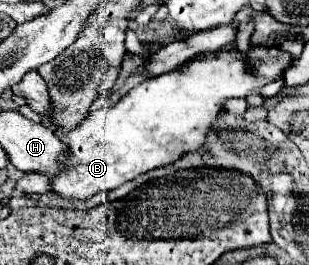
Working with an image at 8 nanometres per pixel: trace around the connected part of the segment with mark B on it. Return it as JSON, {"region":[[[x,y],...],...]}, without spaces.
{"region":[[[253,47],[249,61],[251,71],[237,51],[203,55],[183,67],[143,81],[117,105],[91,111],[73,131],[61,135],[67,149],[59,159],[61,171],[51,177],[51,191],[63,199],[89,199],[201,147],[225,99],[247,97],[253,89],[259,91],[293,63],[277,47]]]}

